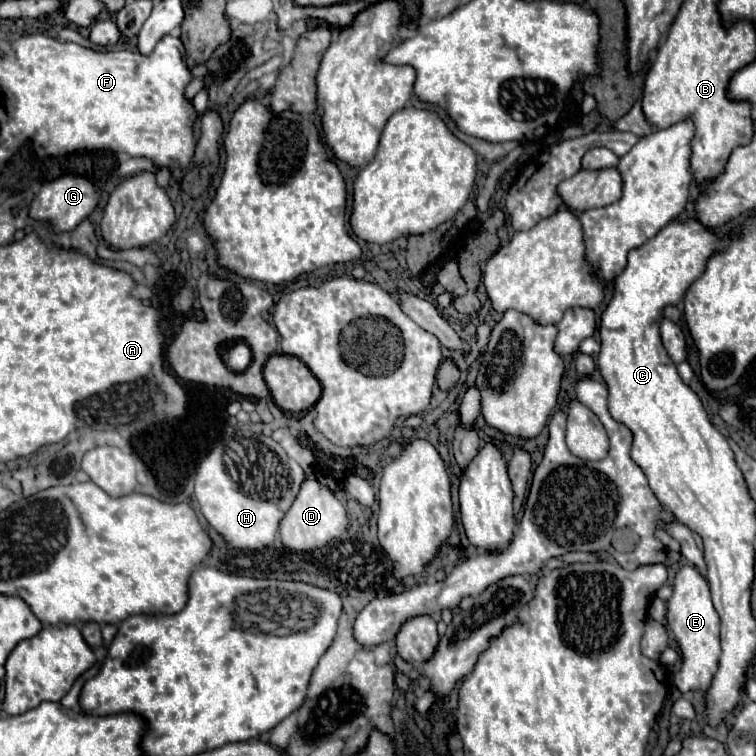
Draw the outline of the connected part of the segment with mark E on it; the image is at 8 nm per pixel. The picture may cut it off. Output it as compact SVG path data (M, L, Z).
M681 566L673 580L673 596L667 600L667 624L675 634L681 648L681 670L677 676L677 688L681 692L707 690L713 674L717 672L717 662L721 656L719 646L719 614L711 602L709 582L695 566Z

